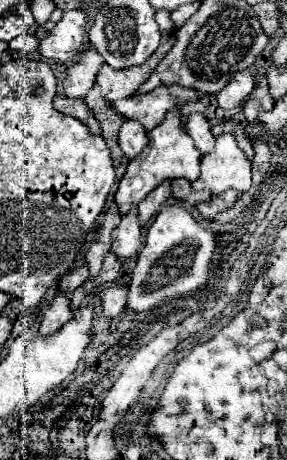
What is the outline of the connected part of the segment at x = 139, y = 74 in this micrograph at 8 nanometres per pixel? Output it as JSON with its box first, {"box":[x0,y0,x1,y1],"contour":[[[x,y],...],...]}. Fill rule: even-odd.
{"box":[96,33,176,103],"contour":[[[162,33],[162,43],[158,47],[156,53],[152,53],[148,57],[148,63],[142,63],[140,67],[128,67],[124,71],[116,71],[112,67],[108,67],[106,63],[100,67],[98,71],[98,79],[96,83],[102,89],[102,97],[108,103],[114,103],[122,97],[130,97],[156,69],[156,65],[164,59],[164,55],[174,47],[176,43],[176,35],[174,33]]]}

